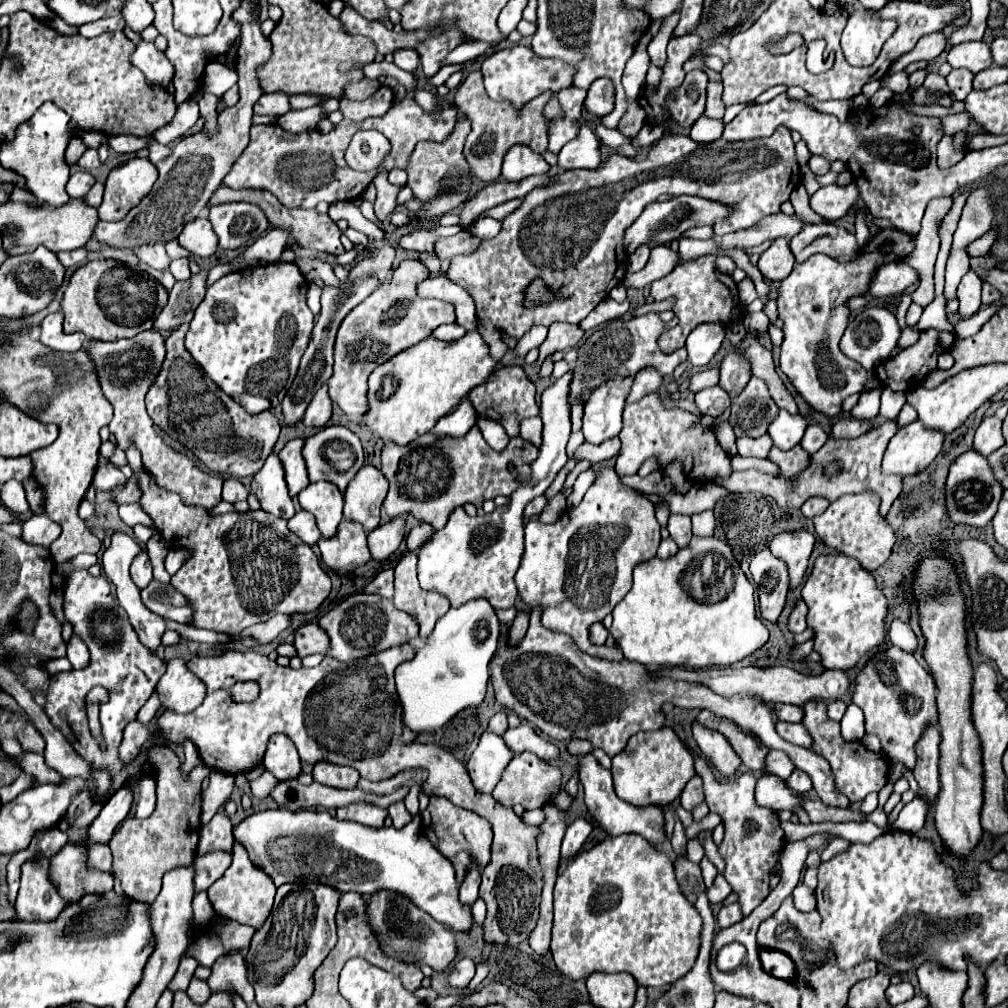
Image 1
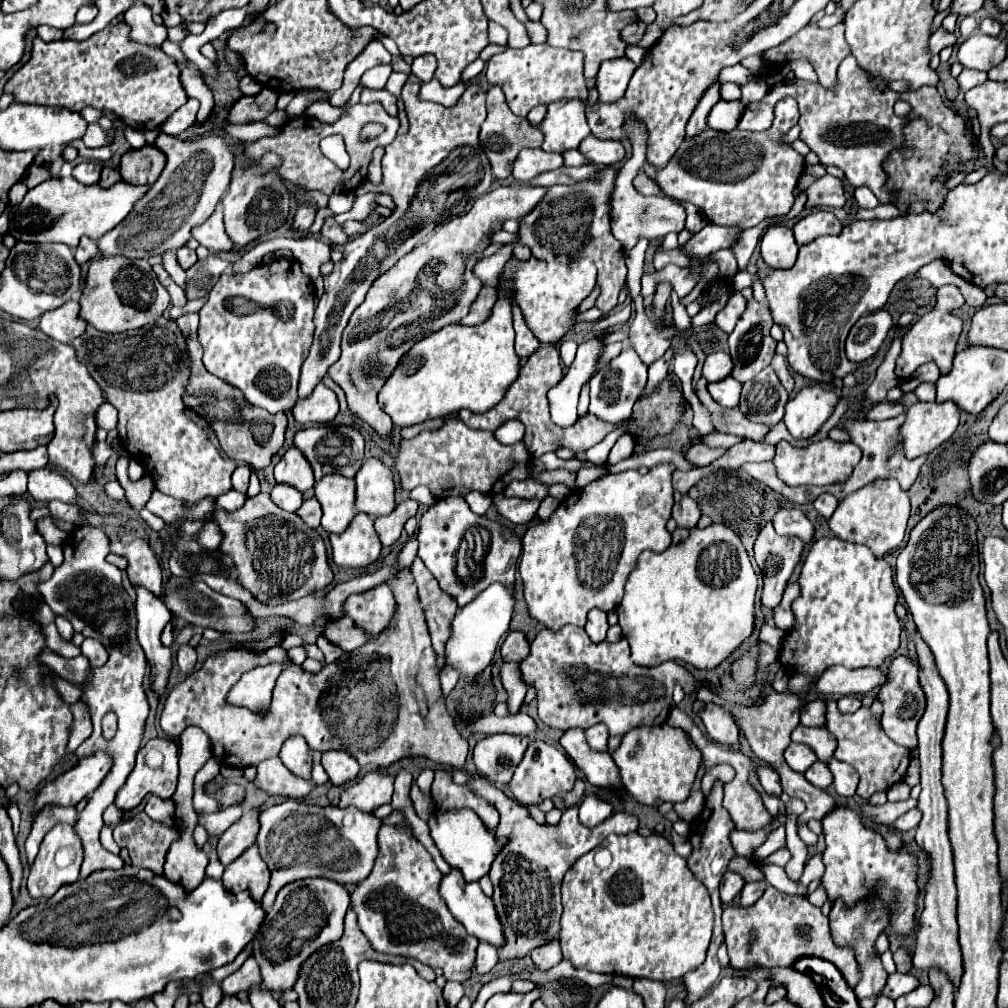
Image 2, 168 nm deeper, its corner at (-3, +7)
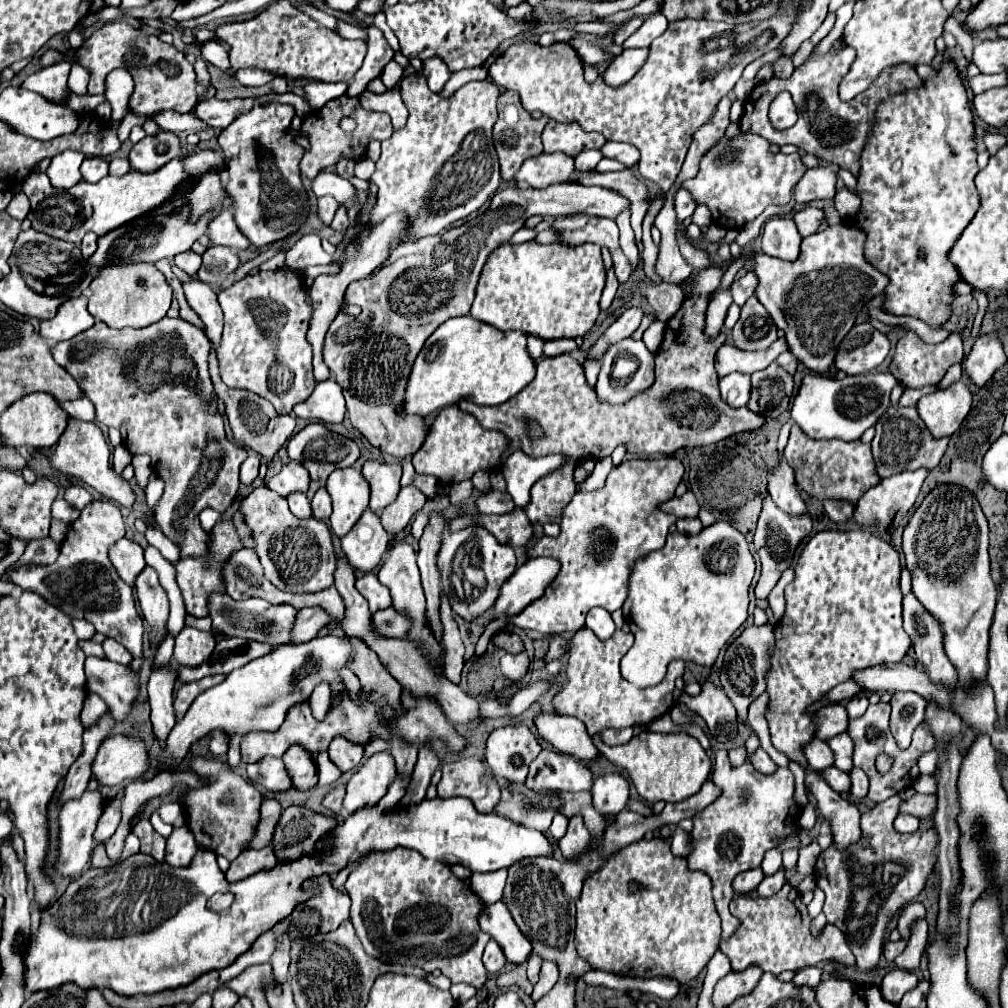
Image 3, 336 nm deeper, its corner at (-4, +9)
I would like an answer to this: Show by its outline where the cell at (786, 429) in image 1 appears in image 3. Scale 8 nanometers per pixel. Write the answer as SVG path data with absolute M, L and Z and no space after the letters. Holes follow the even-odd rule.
M889 371L883 373L863 373L855 377L831 379L821 373L805 375L801 389L791 407L791 419L811 437L811 439L843 439L855 441L869 427L881 419L889 409L891 389L897 385Z

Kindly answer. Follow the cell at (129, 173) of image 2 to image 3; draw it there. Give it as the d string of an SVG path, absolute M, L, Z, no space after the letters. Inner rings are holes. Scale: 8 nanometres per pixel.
M161 131L157 135L147 135L145 139L141 139L131 149L129 161L135 171L153 173L161 169L165 163L169 163L171 159L179 157L179 153L181 153L179 137L175 133Z

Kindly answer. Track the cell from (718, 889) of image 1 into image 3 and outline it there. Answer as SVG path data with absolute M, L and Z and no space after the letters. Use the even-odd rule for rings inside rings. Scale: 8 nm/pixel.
M759 867L743 871L743 875L739 875L739 879L735 879L735 893L749 893L749 891L757 889L757 885L763 881L763 877L765 877L765 873Z

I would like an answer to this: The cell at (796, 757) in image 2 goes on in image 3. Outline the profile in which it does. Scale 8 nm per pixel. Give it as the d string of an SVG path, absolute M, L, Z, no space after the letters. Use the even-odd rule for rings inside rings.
M813 739L807 747L803 747L803 751L805 751L805 757L807 757L811 769L823 771L823 769L827 769L827 767L833 767L835 757L833 757L831 747L829 747L825 741Z

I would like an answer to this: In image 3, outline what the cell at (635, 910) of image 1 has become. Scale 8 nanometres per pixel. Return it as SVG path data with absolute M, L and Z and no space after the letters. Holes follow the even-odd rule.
M663 839L637 841L621 849L607 865L593 873L583 883L583 893L577 903L577 953L591 963L593 969L611 971L629 977L675 977L681 983L695 979L709 963L719 947L721 919L711 897L711 879L701 871L691 871L685 859L671 853L669 843Z

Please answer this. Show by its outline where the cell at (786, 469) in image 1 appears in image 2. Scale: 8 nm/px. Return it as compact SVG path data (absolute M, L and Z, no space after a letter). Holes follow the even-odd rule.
M822 439L818 443L810 443L808 447L794 447L788 441L780 441L776 445L776 455L772 459L778 477L788 487L802 487L802 485L830 485L844 481L854 465L860 461L862 451L852 443L838 443L832 439Z

